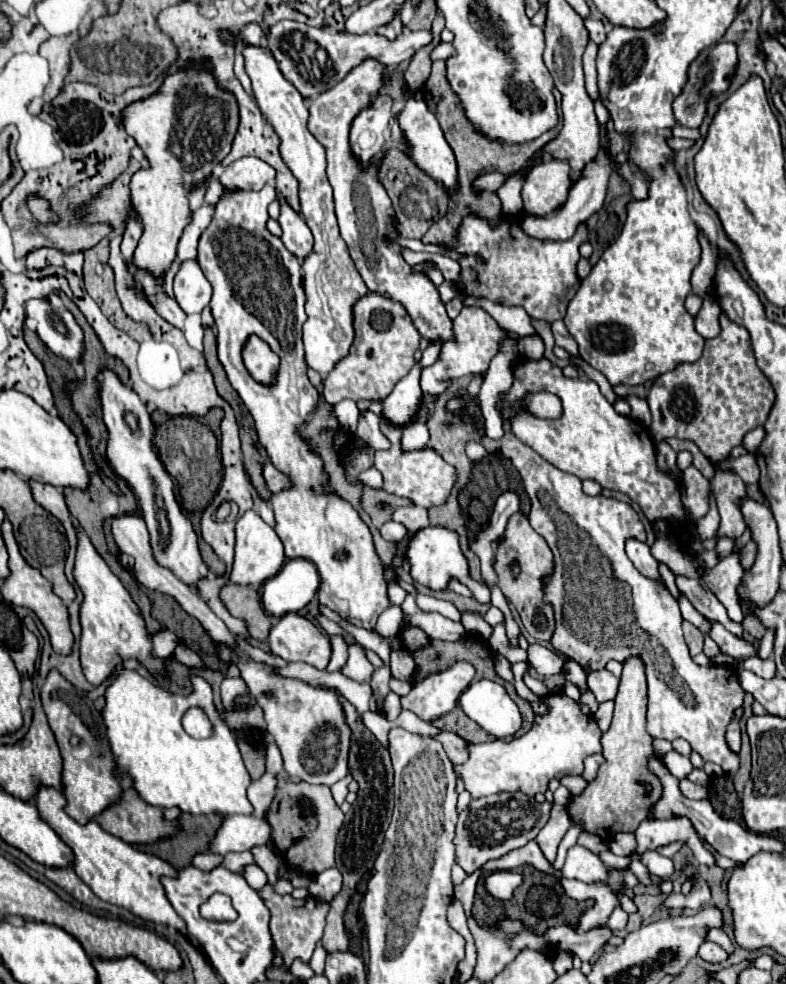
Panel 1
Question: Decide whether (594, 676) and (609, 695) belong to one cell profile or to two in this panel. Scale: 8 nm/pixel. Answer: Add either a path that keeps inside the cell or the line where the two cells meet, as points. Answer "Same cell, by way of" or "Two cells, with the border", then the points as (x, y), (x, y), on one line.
Same cell, by way of (598, 689)

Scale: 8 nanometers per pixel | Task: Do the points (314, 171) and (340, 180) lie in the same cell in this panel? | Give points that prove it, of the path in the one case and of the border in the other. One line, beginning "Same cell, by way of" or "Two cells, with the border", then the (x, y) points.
Two cells, with the border (308, 104), (309, 118), (307, 129), (326, 149), (326, 174), (331, 187), (333, 187), (335, 215), (337, 215), (341, 237), (347, 243), (352, 259)

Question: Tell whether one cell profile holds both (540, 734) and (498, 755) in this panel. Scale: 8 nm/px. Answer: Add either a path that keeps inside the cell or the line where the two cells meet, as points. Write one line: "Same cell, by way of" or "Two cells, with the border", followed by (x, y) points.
Same cell, by way of (518, 752)

